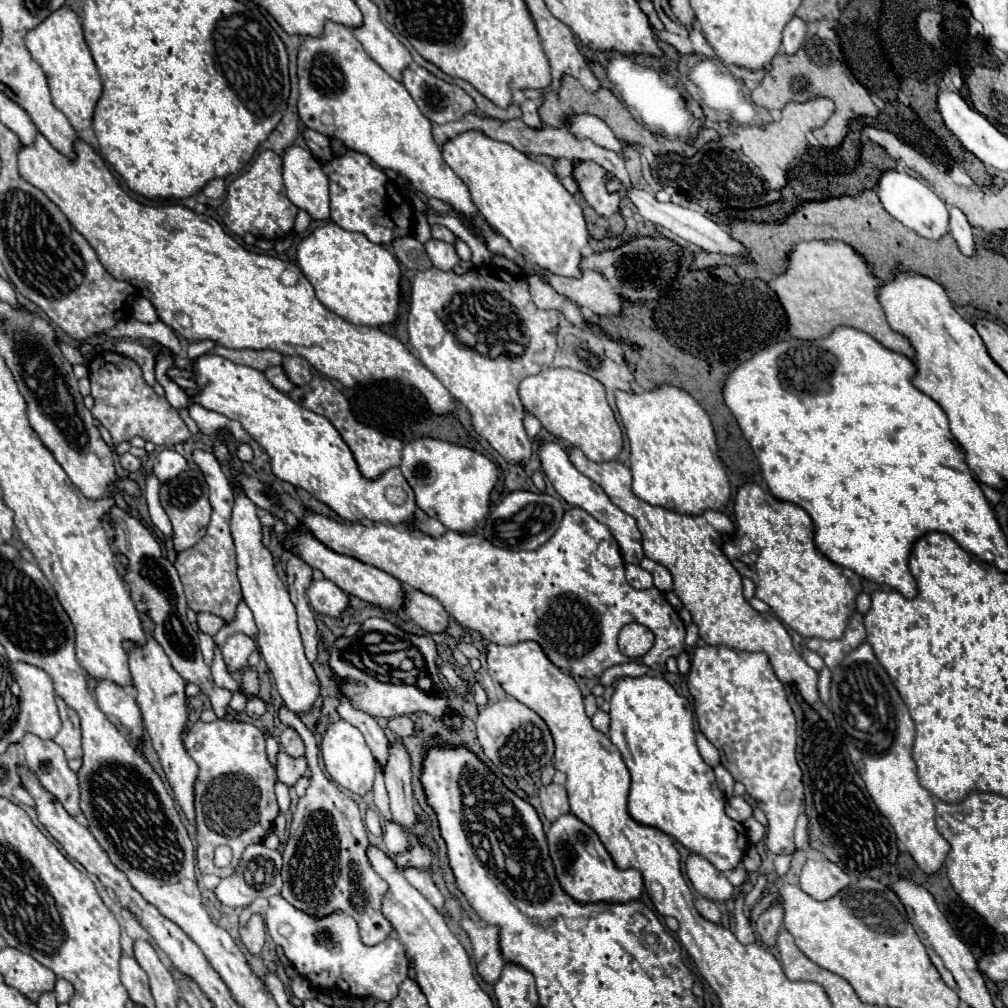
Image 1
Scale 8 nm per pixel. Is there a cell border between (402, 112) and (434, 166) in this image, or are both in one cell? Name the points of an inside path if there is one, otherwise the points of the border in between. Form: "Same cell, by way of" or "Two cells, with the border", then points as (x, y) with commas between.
Same cell, by way of (403, 112), (414, 125)

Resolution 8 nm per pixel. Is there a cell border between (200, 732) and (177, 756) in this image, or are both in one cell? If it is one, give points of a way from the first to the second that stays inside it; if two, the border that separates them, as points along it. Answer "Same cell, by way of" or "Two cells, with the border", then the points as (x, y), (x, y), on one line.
Two cells, with the border (189, 725), (186, 728), (186, 732), (184, 732), (183, 743), (188, 754), (199, 768), (194, 784), (195, 823), (193, 825)

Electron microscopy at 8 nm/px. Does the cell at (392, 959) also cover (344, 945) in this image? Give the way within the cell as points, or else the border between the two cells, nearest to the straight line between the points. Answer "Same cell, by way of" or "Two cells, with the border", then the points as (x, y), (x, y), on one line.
Same cell, by way of (368, 960)

